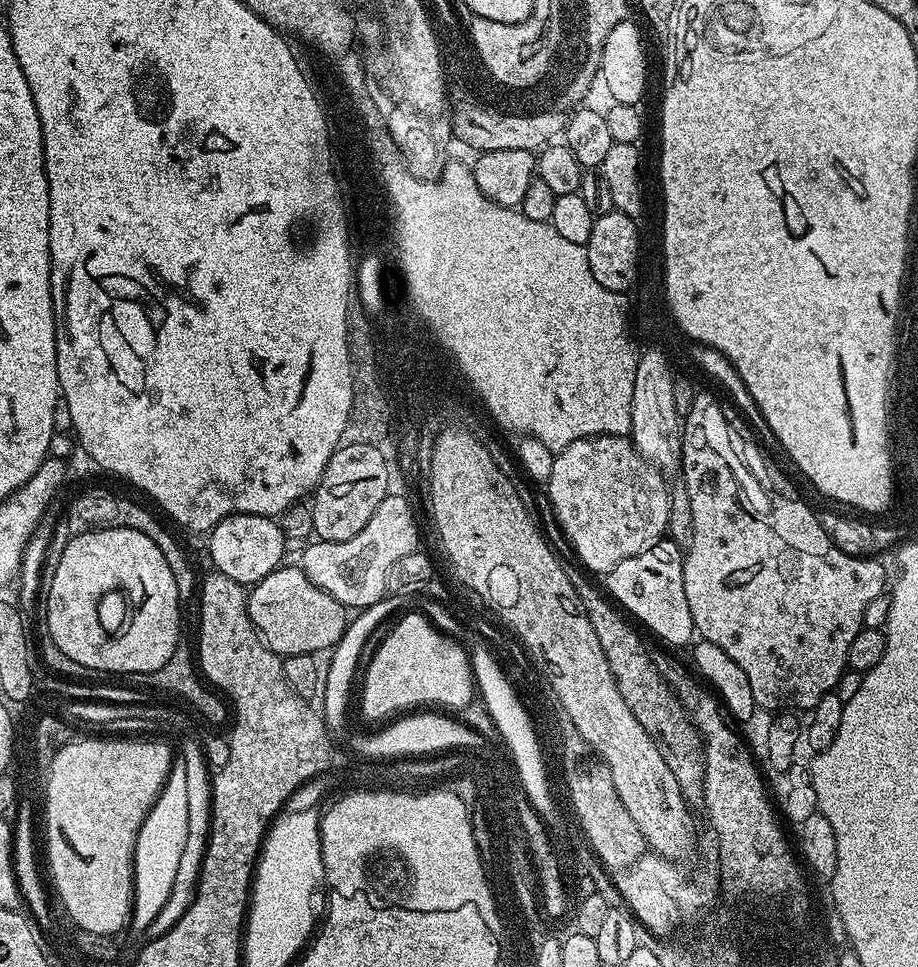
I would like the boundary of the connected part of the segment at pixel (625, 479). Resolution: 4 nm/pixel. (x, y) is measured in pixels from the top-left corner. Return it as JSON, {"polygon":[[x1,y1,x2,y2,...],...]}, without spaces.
{"polygon":[[628,436,582,438,578,442,569,442,566,450,558,455,546,481,548,500,552,503,559,531,564,531,569,546,590,571,606,574,614,570,618,562,626,562,626,558,634,558,634,554,650,550,650,546,657,544,667,533,664,531,668,528,668,488,659,475,664,477,640,455]]}

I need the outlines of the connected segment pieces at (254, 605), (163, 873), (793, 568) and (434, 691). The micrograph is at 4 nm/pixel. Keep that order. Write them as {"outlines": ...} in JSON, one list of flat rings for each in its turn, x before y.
{"outlines":[[[278,567,270,574,266,574,266,578,251,585,248,594,248,613,256,631,260,633,261,640,267,644,271,652,281,658,298,654,311,656,327,647,334,648,350,621,348,616,344,617,344,605,330,598,326,590,314,586,314,582,306,578,303,568,288,567]],[[183,758,172,761,168,780,140,827,139,851,139,899,137,909,141,923,149,924,158,918,158,910,166,906,170,890,174,886,174,873,182,858,182,846,186,846,186,762]],[[702,390,696,392,690,414,682,419,682,429,680,459,682,471,684,470,684,488,688,491,688,516,692,519,692,537,689,538,688,548,686,544,684,552,684,585,686,586,686,603,690,605,693,629,698,633,700,640,714,642,714,646,718,646,718,650,723,650,729,658,734,658,734,662,738,662,738,666,742,666,746,678,750,678,750,694,754,694,757,709,769,708,772,714,779,713,781,710,794,710,790,708,814,709,818,706,818,702,822,702,822,698,827,692,836,688,840,677,848,668,850,642,854,642,854,638,858,638,858,634,865,628,866,606,870,606,870,602,874,602,874,598,885,595,884,568,876,561,879,559,872,556,851,556,840,550,833,541,829,542,826,552,822,552,822,554,808,554,808,552,798,550,790,542,790,538,792,538,792,528,794,528,794,532,800,532,800,507,805,504,803,499,794,498,786,501,785,504,777,503,774,514,770,514,764,522,756,522,752,516,742,512,744,508,740,508,740,504,746,504,744,496,742,496,744,492,742,492,742,488,734,486,738,482,730,482,732,478,728,478,728,472,734,468,730,466,726,456,718,452,726,446,724,438,734,438,734,436,724,436,724,434,734,434,734,428,724,417,723,406,710,393,702,392]],[[415,615,404,616,393,626,392,633,377,646,376,653,368,664,368,673,364,676,364,693,360,696,360,708,368,720,384,722,397,714,404,714,421,706,438,706,434,704,441,704,440,708,444,710,461,710,474,700,474,673,464,645,441,630,440,633,427,620,427,615]]]}

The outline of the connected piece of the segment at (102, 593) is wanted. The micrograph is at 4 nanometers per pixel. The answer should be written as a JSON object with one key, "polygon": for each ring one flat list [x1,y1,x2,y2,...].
{"polygon":[[132,529,83,532,69,541,56,560,52,585,46,588,46,635,62,654,96,674,149,674,165,666,182,640,182,598,162,550]]}

